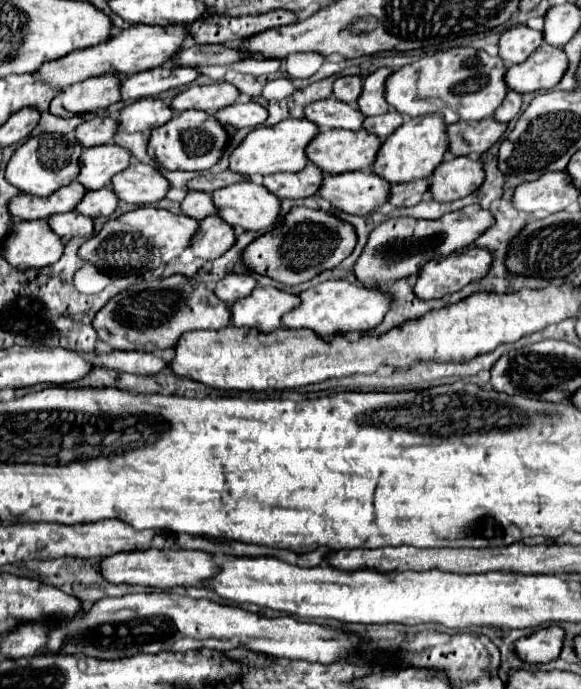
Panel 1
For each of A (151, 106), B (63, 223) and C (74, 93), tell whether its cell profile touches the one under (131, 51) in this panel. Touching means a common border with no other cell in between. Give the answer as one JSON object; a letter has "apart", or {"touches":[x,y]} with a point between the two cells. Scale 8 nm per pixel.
{"A":"apart","B":"apart","C":{"touches":[93,77]}}

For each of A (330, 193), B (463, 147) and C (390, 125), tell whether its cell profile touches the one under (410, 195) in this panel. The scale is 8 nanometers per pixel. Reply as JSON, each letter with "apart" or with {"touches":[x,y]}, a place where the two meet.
{"A":{"touches":[389,193]},"B":"apart","C":"apart"}

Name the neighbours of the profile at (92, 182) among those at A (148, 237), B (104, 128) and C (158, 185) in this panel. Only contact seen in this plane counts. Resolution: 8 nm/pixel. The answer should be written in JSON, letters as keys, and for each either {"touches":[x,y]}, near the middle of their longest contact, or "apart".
{"A":"apart","B":{"touches":[97,144]},"C":{"touches":[119,172]}}

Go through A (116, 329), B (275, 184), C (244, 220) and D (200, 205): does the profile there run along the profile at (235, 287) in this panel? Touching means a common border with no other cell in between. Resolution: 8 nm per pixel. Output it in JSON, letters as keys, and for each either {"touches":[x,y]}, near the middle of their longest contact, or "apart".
{"A":{"touches":[218,296]},"B":"apart","C":"apart","D":"apart"}

